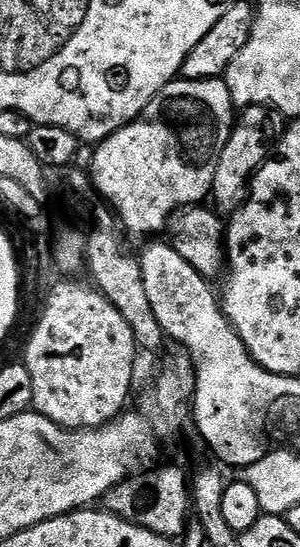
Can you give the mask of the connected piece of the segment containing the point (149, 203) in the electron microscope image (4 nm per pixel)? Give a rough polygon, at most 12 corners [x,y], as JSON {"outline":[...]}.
{"outline":[[222,78],[164,82],[94,148],[128,236],[210,196],[237,108]]}

